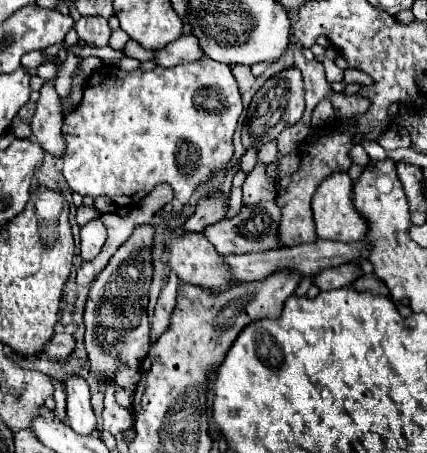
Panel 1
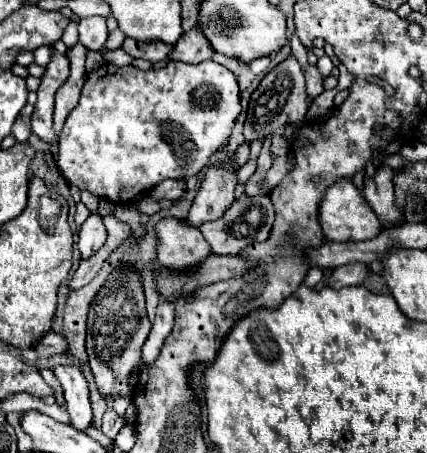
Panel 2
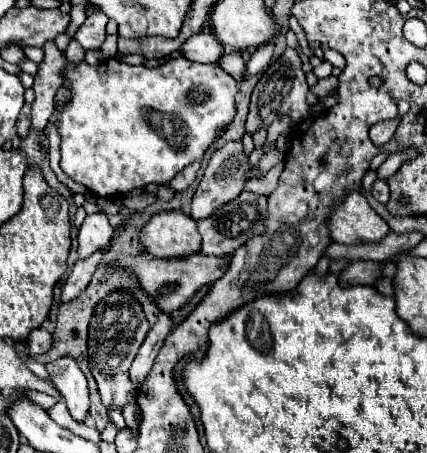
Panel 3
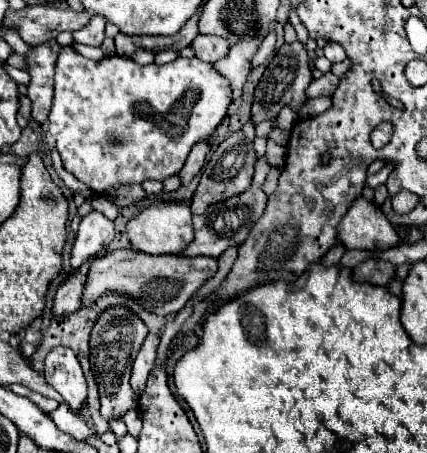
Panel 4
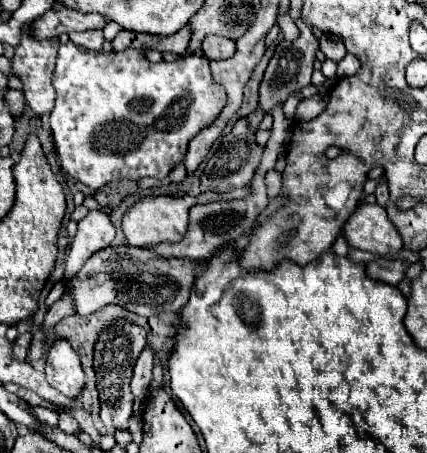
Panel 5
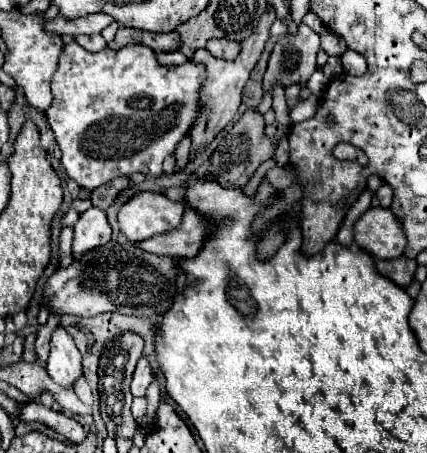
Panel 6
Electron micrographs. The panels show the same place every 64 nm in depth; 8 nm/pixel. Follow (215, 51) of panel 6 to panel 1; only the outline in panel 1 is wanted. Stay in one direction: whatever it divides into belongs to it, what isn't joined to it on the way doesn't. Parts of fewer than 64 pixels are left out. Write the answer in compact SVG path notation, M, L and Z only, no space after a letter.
M184 34L180 40L156 50L156 58L154 62L162 68L172 68L176 64L186 64L186 62L194 62L200 56L204 56L200 52L200 48L196 46L196 38L192 34Z

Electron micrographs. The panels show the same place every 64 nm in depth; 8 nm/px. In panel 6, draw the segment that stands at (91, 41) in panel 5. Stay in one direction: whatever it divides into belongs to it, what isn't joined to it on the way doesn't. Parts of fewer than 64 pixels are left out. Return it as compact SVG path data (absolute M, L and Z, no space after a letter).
M84 34L84 36L74 36L74 40L82 46L82 48L86 48L88 52L100 52L100 50L104 50L106 48L106 40L102 38L102 34Z

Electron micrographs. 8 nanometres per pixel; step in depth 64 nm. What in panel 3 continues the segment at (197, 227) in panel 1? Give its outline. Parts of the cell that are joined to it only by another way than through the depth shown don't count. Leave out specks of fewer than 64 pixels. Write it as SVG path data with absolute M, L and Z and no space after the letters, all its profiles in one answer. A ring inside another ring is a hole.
M226 144L224 148L216 150L204 172L206 174L202 176L202 182L196 188L196 194L194 194L192 206L190 206L190 216L194 220L210 218L220 206L234 200L244 190L244 182L252 176L248 170L248 156L242 152L242 144ZM206 208L214 208L214 210L206 210Z

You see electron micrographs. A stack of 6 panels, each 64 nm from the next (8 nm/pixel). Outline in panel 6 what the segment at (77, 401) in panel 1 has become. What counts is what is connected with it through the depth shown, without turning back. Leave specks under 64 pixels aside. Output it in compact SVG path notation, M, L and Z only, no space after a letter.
M56 328L50 342L50 358L46 364L50 378L62 388L72 388L74 382L82 376L82 356L68 332Z

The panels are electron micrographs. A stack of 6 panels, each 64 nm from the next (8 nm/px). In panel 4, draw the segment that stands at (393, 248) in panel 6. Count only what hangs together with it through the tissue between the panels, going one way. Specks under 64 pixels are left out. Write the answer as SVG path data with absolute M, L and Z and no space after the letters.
M358 196L338 224L338 240L344 248L388 250L400 238L380 208Z

